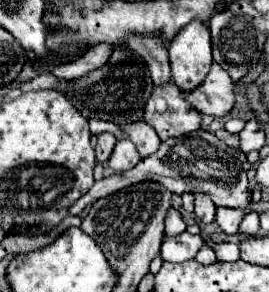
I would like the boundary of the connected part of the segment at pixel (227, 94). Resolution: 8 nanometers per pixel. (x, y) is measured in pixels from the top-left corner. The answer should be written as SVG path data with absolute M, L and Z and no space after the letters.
M214 62L204 82L192 92L184 92L184 98L202 114L224 116L234 106L232 80L228 72Z

